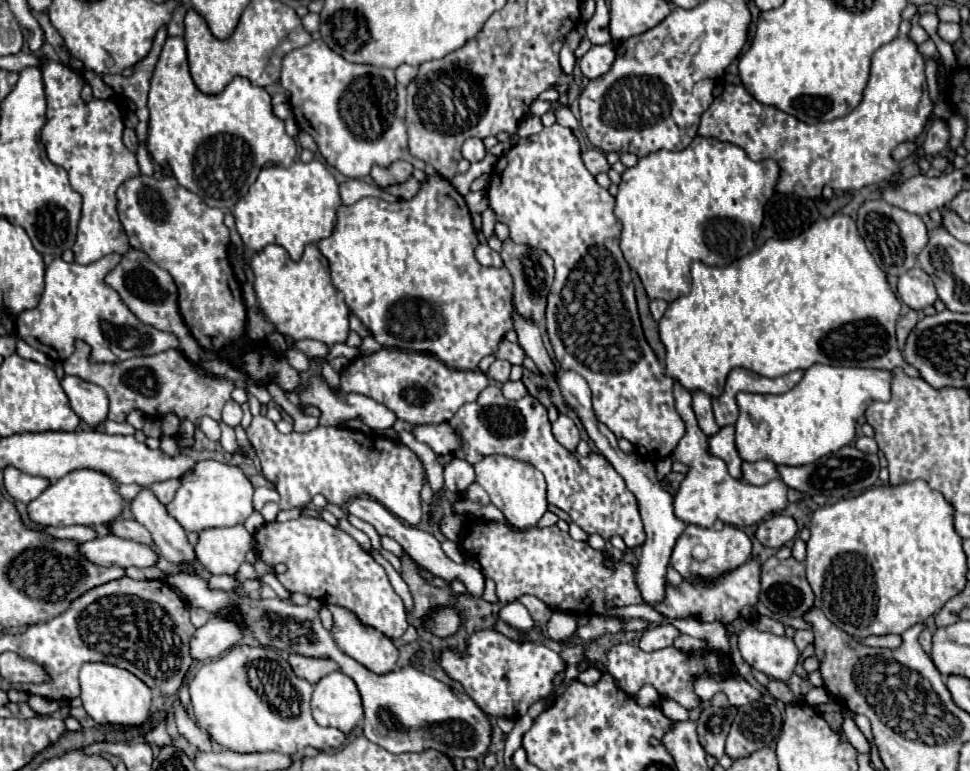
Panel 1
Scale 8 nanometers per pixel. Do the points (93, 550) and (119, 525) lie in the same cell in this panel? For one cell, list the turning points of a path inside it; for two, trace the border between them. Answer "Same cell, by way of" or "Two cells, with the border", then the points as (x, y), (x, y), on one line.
Two cells, with the border (111, 533), (115, 534), (116, 536), (119, 536), (120, 538), (127, 538), (128, 540), (134, 540), (134, 542), (141, 542), (142, 544), (150, 545)

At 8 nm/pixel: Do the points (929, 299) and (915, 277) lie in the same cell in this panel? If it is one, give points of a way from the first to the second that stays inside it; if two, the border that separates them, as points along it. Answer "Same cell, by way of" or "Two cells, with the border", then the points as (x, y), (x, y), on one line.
Same cell, by way of (920, 288)

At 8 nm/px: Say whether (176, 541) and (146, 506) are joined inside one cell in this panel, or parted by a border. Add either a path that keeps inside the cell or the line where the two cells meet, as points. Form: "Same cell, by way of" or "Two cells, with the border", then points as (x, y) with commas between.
Same cell, by way of (158, 521)

